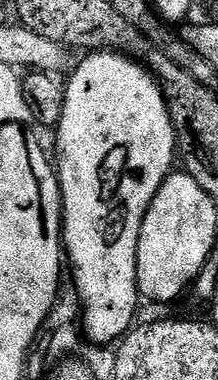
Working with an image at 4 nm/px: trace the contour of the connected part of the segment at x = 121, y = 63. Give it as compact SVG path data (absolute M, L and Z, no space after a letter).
M90 52L74 70L70 83L65 83L64 112L60 116L56 133L58 133L58 162L56 158L56 173L58 184L62 187L62 237L64 250L68 255L68 266L74 269L72 285L78 291L78 300L81 306L80 325L89 341L103 348L117 343L126 337L135 325L134 313L138 310L140 295L138 292L138 241L140 228L156 192L164 184L164 180L172 173L176 166L176 151L178 140L174 136L174 125L166 107L166 97L162 95L162 88L157 78L139 64L135 59L121 52Z

